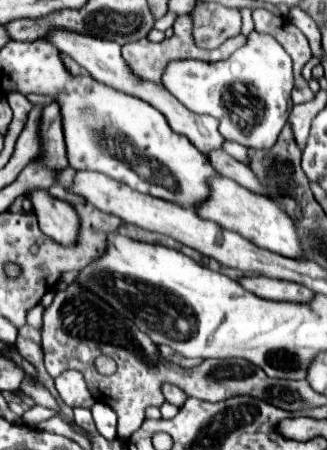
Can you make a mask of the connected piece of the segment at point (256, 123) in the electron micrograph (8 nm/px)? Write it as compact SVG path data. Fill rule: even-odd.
M256 30L248 36L248 42L244 44L244 48L236 50L230 58L226 60L220 60L220 62L200 62L200 60L176 60L172 64L168 64L168 68L164 70L164 86L170 94L174 94L188 110L196 112L196 114L210 114L214 118L220 120L220 134L226 138L226 140L232 140L232 142L238 142L246 148L272 148L278 140L278 134L280 130L286 126L288 122L288 114L290 114L290 90L292 90L292 84L294 84L294 78L292 78L292 60L290 56L286 54L286 50L272 38L272 36L266 36L266 34L258 34Z

